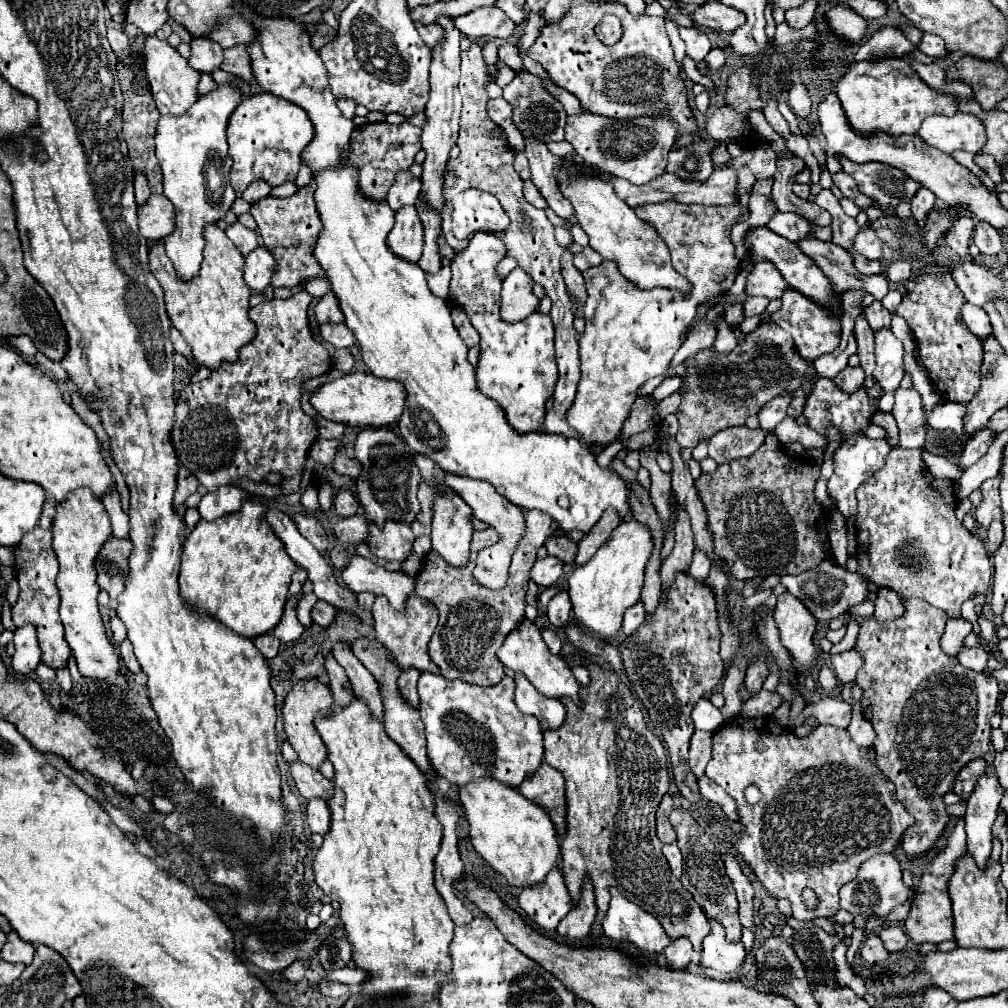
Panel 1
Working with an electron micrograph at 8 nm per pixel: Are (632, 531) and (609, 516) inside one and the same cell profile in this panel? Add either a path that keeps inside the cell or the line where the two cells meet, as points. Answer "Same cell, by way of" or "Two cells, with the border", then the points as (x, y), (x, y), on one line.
Two cells, with the border (576, 566), (586, 564), (595, 555), (595, 552), (609, 539), (611, 532), (622, 521)

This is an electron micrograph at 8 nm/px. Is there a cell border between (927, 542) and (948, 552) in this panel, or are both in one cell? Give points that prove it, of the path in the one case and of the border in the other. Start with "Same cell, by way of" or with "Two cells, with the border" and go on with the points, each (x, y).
Same cell, by way of (936, 548)

